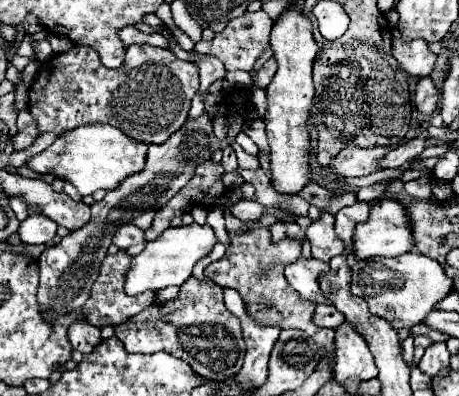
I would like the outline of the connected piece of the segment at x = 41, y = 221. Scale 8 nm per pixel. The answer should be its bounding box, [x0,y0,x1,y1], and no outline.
[19,215,57,245]

